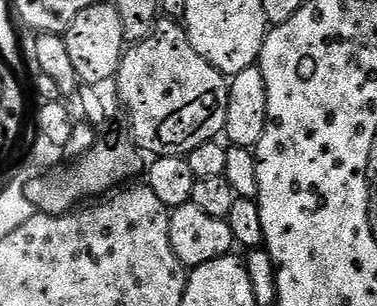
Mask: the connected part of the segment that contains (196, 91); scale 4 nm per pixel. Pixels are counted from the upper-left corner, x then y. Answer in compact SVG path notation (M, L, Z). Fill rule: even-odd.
M157 19L150 35L125 51L115 84L128 111L130 135L141 153L187 157L194 146L216 140L224 131L229 81L190 46L188 31L175 19Z

